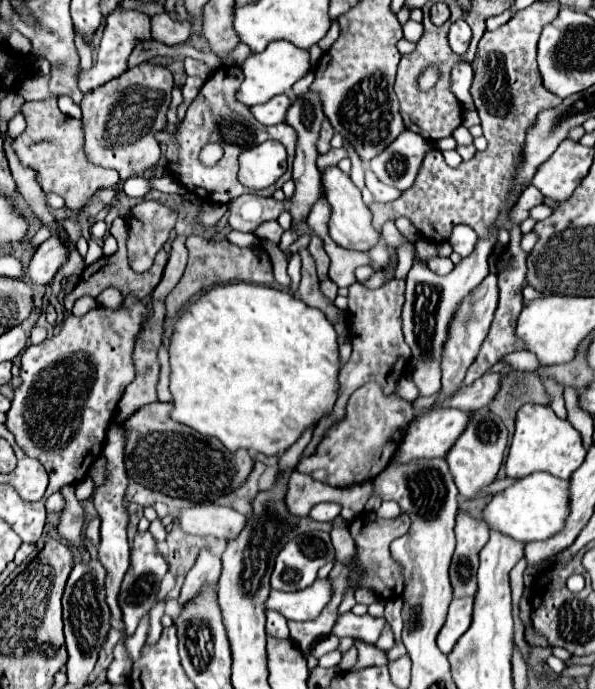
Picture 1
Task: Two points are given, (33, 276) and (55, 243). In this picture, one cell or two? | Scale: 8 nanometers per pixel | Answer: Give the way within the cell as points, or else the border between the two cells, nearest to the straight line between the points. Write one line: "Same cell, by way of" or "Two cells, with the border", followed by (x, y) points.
Same cell, by way of (45, 249)

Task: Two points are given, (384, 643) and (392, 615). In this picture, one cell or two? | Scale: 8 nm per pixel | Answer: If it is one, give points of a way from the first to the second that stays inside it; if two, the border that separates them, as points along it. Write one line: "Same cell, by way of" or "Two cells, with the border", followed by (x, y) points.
Two cells, with the border (386, 623), (389, 623), (391, 625), (394, 634), (394, 639), (396, 640), (396, 642)

